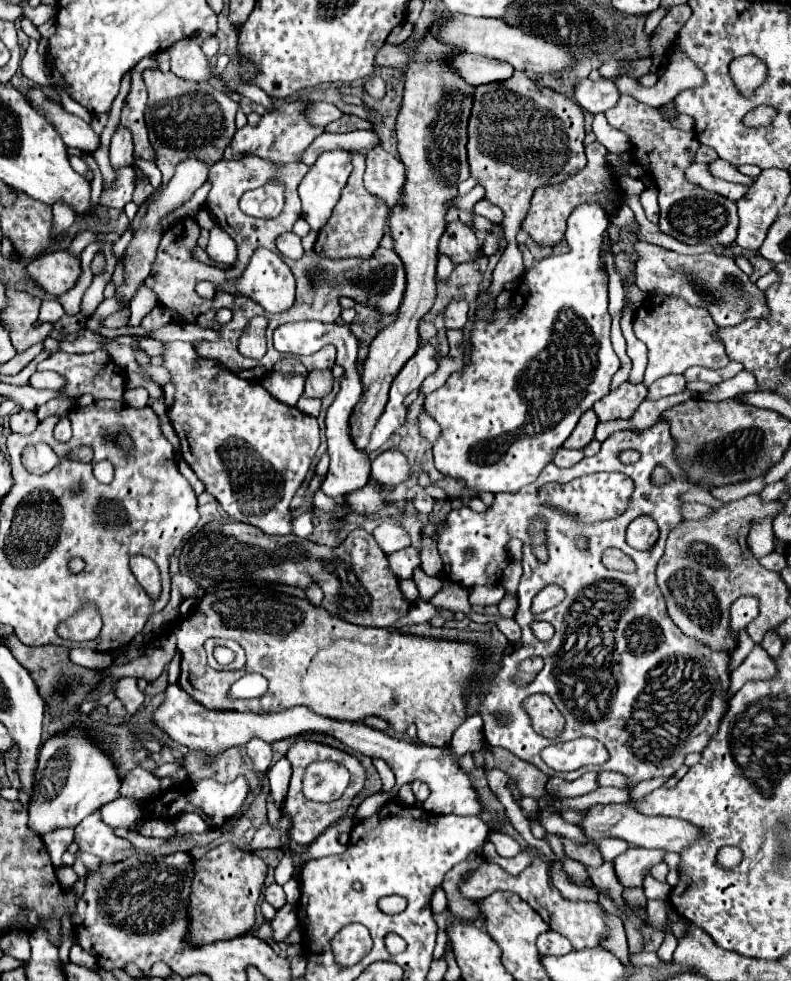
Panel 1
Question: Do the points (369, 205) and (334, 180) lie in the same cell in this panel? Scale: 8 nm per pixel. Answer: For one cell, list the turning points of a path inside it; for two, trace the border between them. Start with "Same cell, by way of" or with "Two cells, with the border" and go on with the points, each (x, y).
Two cells, with the border (318, 232), (330, 219), (333, 208), (340, 200), (342, 189), (346, 186), (352, 174), (354, 153)

